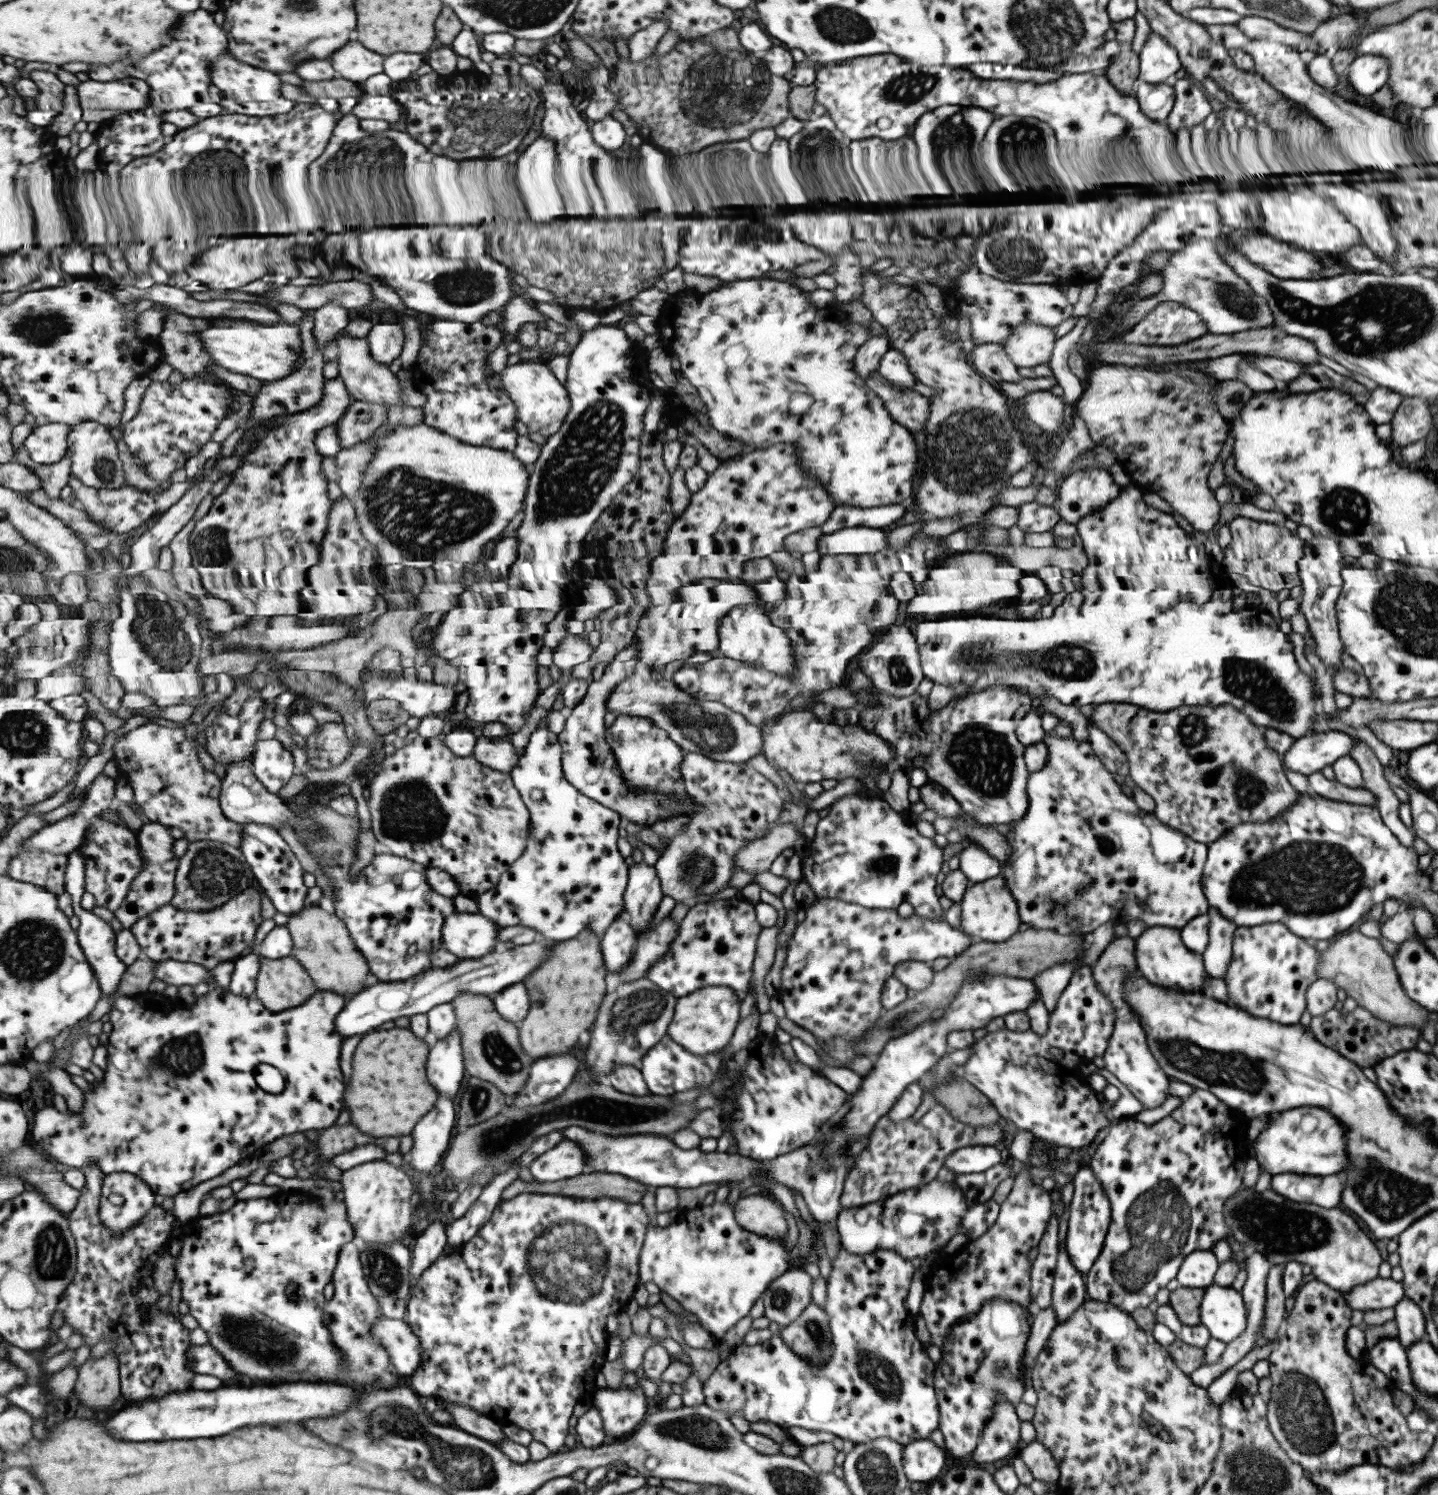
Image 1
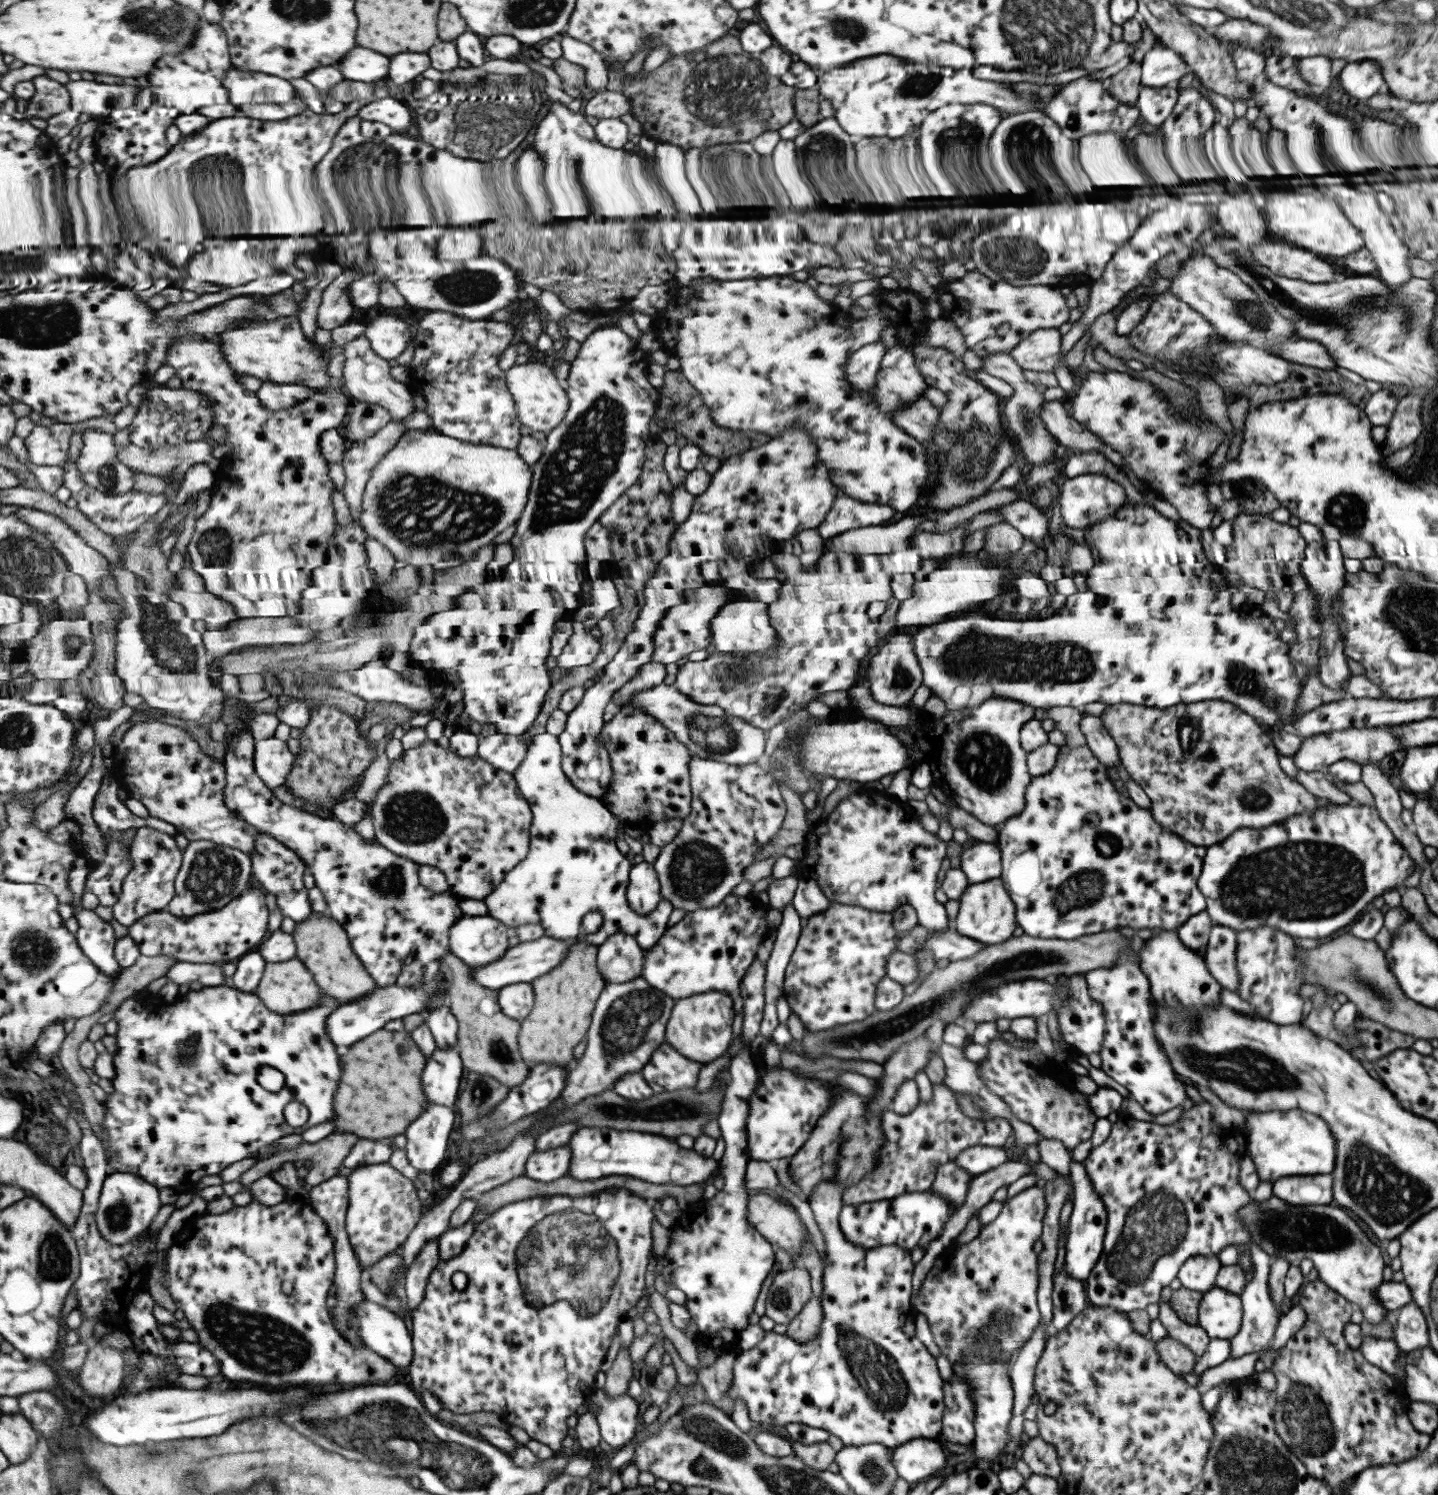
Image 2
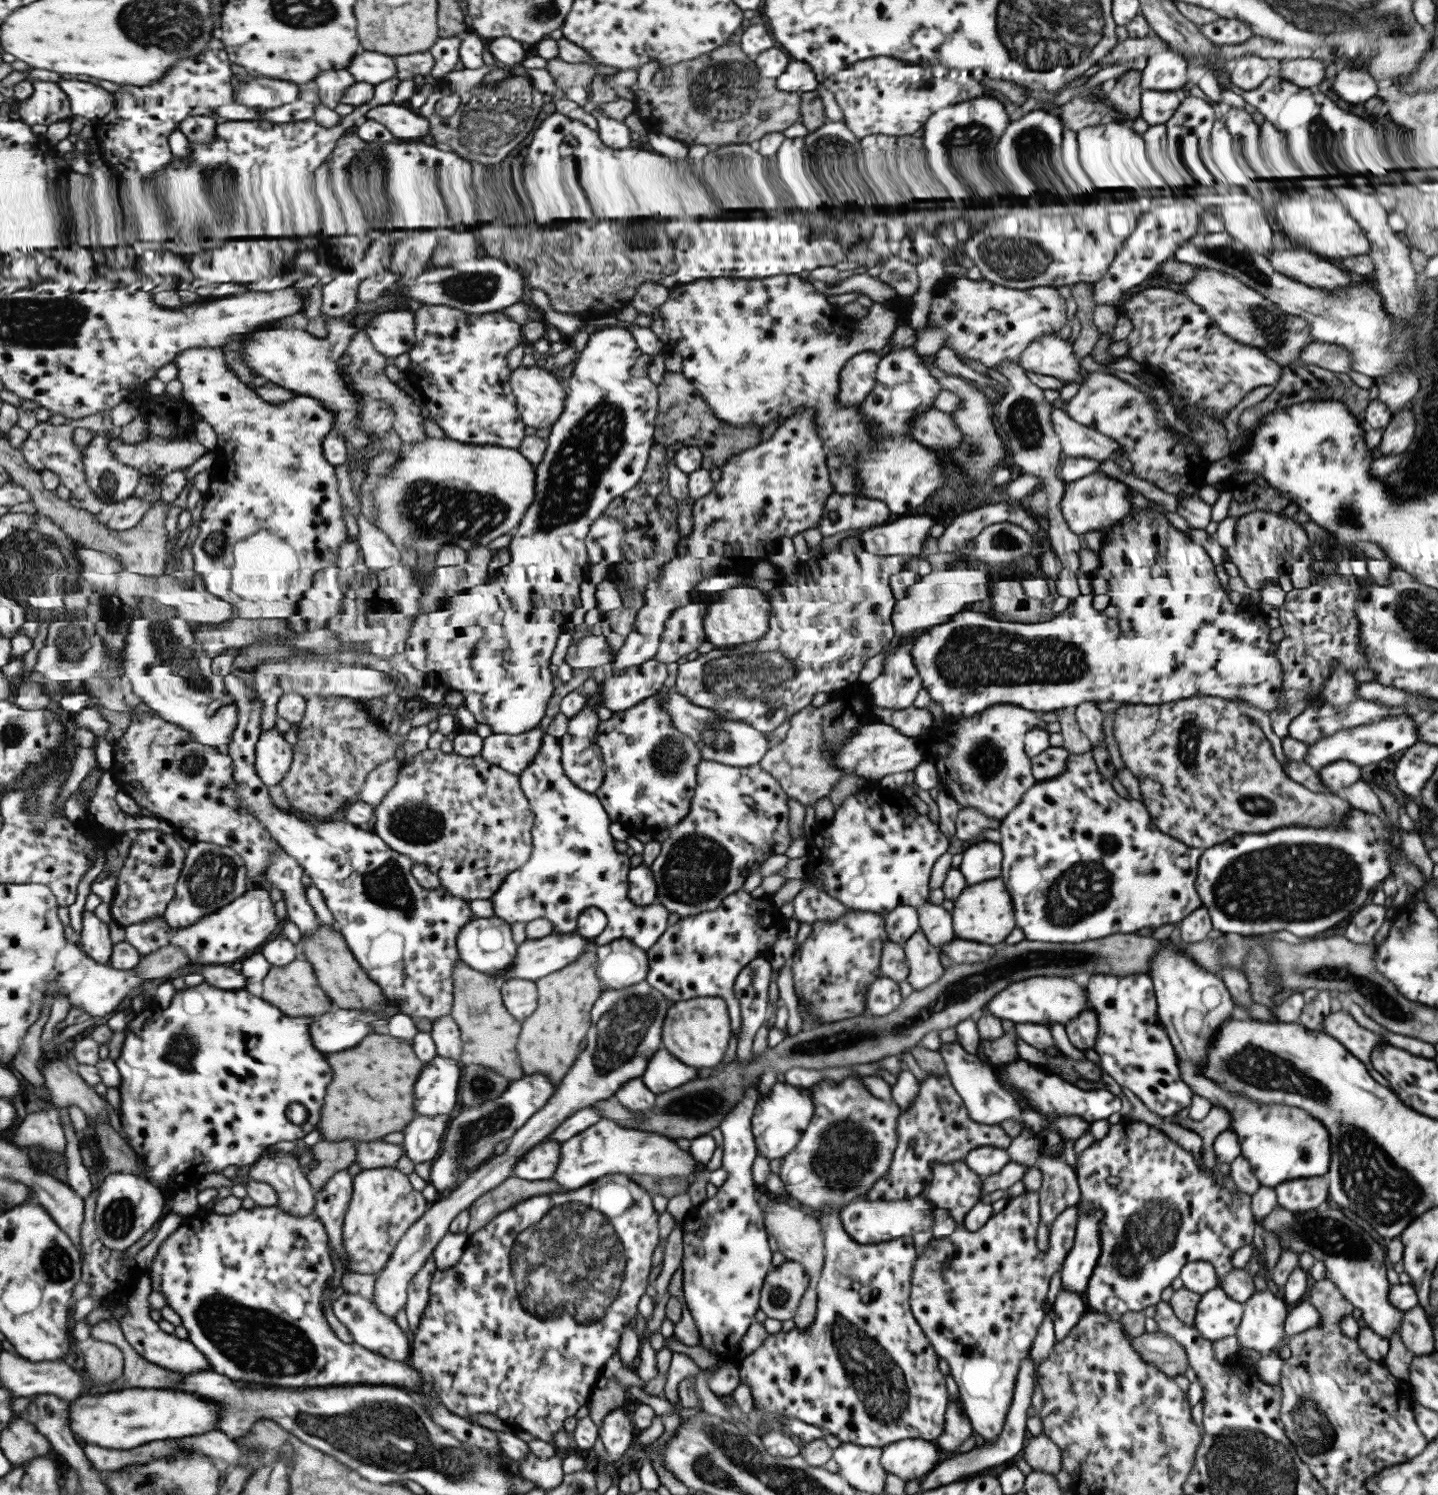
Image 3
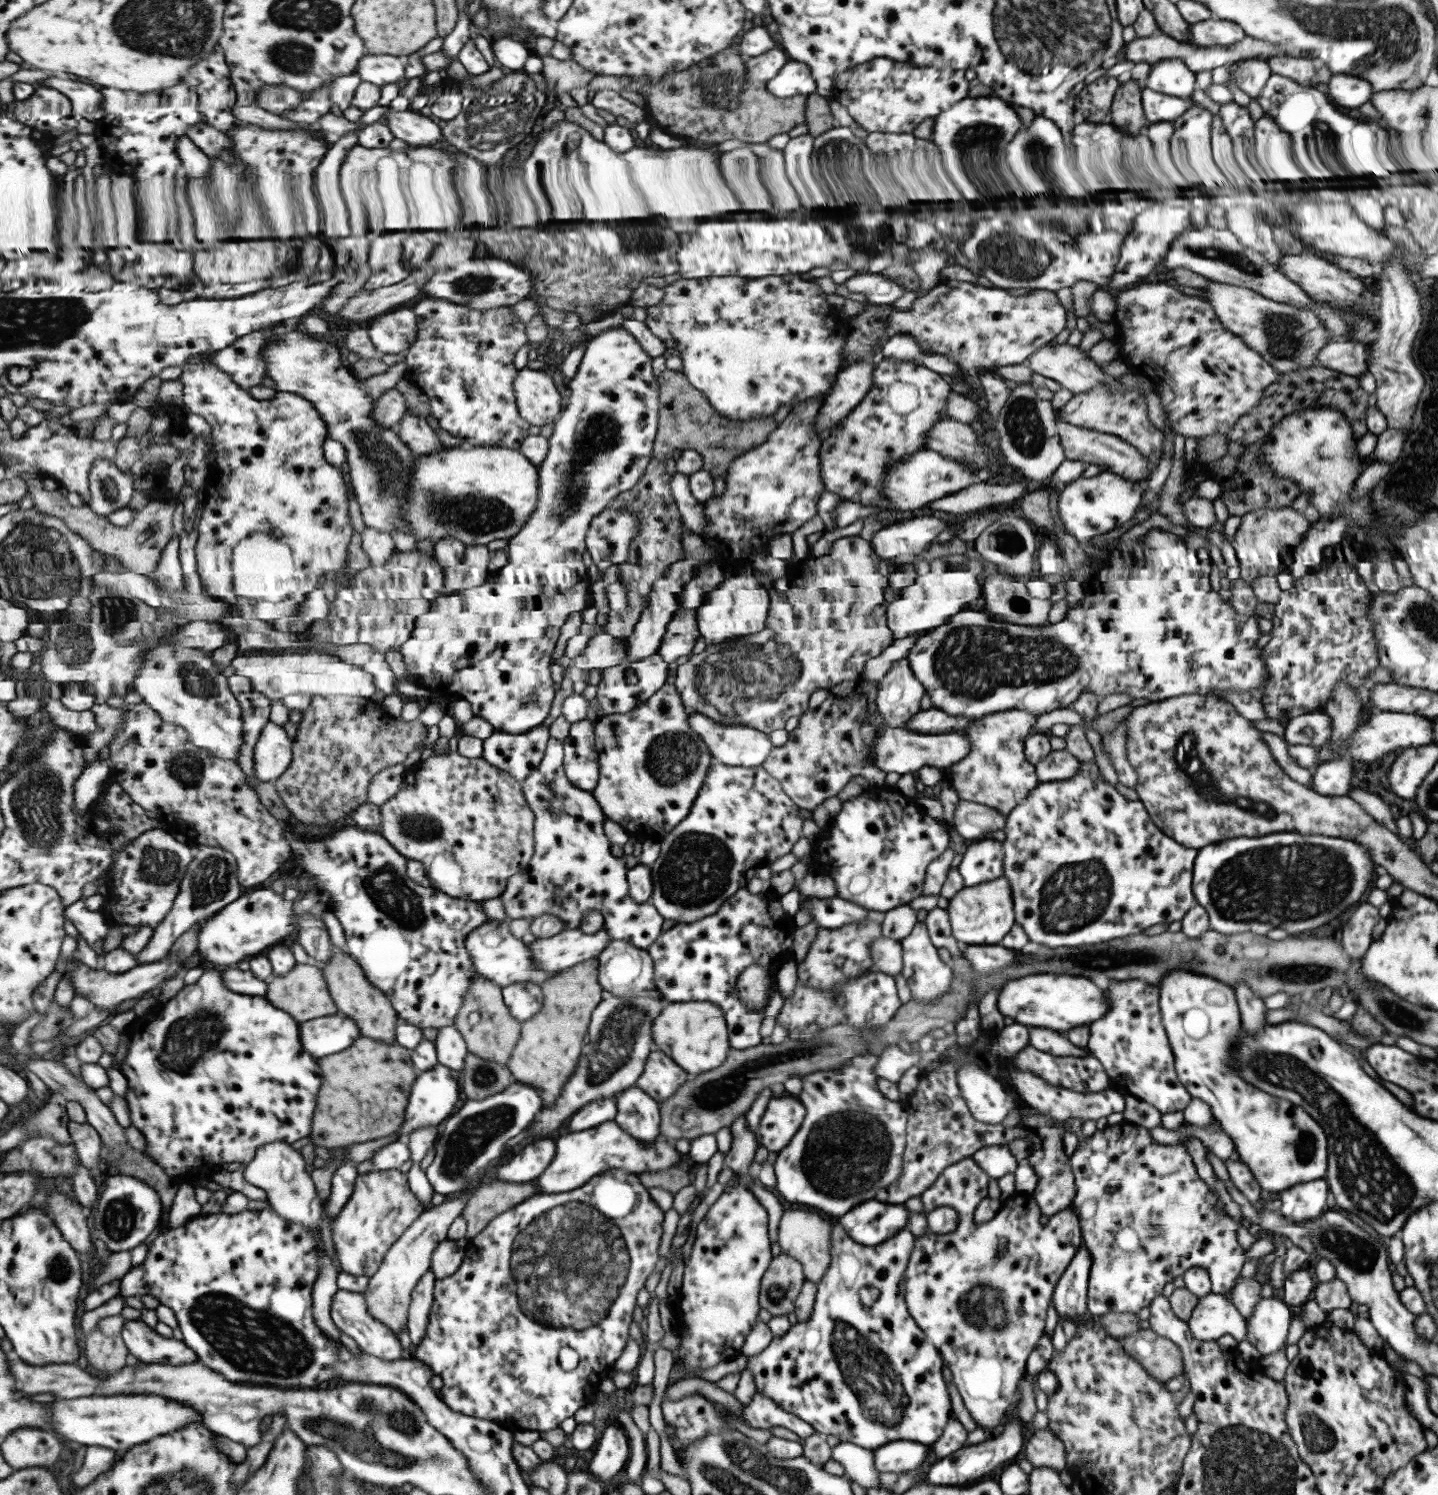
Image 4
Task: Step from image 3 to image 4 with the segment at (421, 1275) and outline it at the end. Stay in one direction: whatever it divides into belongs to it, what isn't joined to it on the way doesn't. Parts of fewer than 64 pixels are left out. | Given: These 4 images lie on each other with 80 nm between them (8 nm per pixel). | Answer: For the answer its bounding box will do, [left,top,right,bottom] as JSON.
[407,1268,436,1347]

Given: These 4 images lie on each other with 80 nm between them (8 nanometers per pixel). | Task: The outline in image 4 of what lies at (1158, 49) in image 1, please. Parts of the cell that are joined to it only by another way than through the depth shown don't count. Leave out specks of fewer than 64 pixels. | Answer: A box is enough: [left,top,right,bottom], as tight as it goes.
[1144,58,1195,99]

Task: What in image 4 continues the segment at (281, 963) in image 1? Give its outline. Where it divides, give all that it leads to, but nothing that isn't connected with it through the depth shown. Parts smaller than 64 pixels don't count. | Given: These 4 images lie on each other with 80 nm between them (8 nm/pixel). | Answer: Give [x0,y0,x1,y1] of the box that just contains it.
[266,961,338,1023]

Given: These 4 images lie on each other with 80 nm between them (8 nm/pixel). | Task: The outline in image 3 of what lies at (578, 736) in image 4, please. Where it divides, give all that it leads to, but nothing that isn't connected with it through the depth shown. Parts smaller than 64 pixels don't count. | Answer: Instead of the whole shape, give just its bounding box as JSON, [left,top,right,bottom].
[562,687,604,794]

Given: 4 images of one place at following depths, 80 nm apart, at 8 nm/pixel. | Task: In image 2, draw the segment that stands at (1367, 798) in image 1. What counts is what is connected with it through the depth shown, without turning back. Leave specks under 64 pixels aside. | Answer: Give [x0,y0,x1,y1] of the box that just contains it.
[1295,770,1352,806]

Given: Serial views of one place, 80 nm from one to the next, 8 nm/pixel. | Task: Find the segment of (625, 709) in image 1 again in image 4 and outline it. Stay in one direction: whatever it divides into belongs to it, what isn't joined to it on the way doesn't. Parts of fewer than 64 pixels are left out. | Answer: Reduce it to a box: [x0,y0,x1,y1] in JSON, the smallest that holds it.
[686,709,770,768]

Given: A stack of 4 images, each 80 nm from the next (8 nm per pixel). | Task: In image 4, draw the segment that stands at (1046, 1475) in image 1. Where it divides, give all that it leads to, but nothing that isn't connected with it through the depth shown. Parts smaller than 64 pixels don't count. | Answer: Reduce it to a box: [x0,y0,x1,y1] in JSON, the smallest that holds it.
[1023,1428,1066,1471]

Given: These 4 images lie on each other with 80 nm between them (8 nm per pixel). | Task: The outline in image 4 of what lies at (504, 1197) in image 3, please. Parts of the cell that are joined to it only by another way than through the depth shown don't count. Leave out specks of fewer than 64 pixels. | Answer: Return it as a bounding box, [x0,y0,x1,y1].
[463,1182,539,1240]

